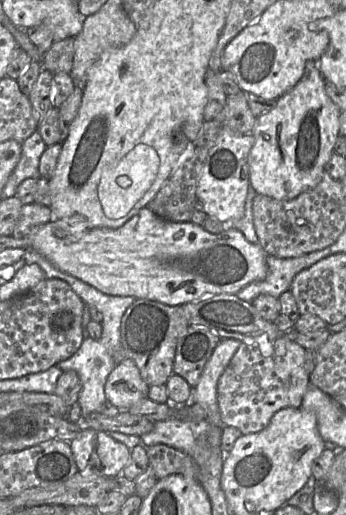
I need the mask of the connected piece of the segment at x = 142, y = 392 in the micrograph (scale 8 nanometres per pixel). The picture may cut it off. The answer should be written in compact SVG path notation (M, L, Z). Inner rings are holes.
M125 358L109 374L105 384L106 400L120 410L128 410L147 398L150 386L142 379L135 362Z

